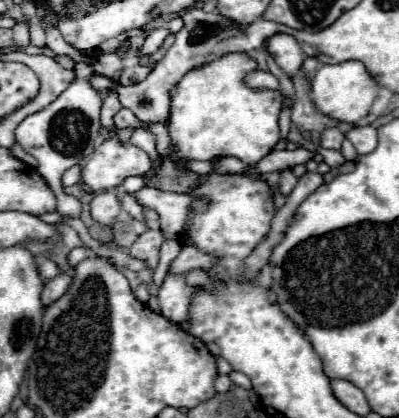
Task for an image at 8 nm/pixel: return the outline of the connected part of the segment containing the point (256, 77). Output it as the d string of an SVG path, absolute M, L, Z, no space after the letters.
M254 69L254 71L244 75L244 83L248 87L252 87L252 89L258 89L258 91L262 91L262 89L278 89L280 83L274 83L270 77L274 77L274 75L268 73L268 71L262 71L262 69Z

